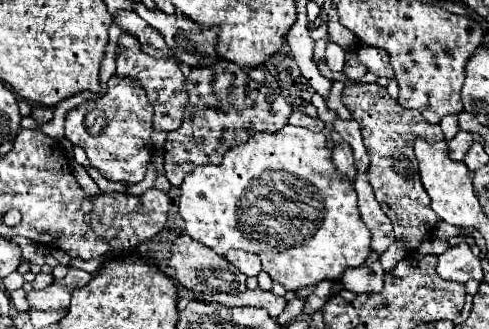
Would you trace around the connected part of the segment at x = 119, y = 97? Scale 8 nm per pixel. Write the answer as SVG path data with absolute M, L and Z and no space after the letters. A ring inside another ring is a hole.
M111 77L107 83L107 93L85 101L83 105L71 109L65 119L65 137L85 149L93 167L97 167L107 179L123 183L139 183L147 173L147 163L151 159L151 117L153 107L147 101L143 89L137 81L125 81Z

